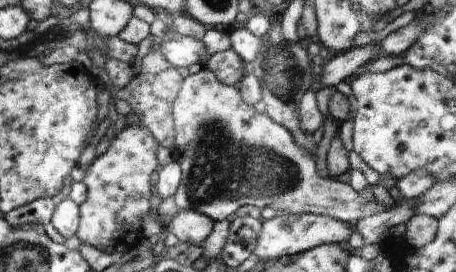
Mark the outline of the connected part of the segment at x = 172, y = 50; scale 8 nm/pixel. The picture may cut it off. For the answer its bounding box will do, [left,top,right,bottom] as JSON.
[158,36,212,69]

